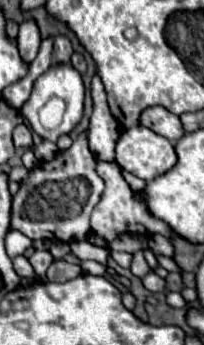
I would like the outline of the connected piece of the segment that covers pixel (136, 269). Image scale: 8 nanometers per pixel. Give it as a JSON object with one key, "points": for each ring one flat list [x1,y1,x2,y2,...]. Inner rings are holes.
{"points":[[142,250,134,252,134,262,132,262,132,268,130,268,130,270,132,270,132,274,136,274,138,278,142,278,142,276,146,276,146,274,150,272,150,266,146,264]]}

